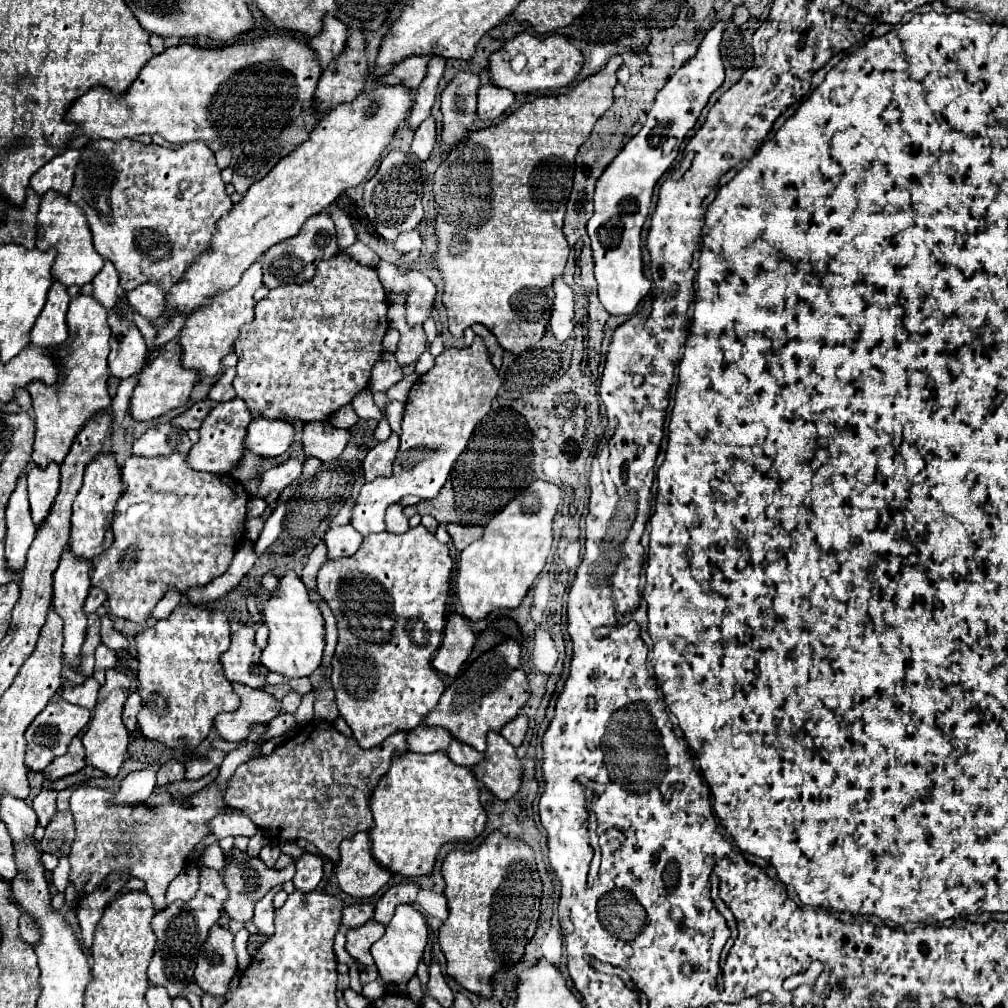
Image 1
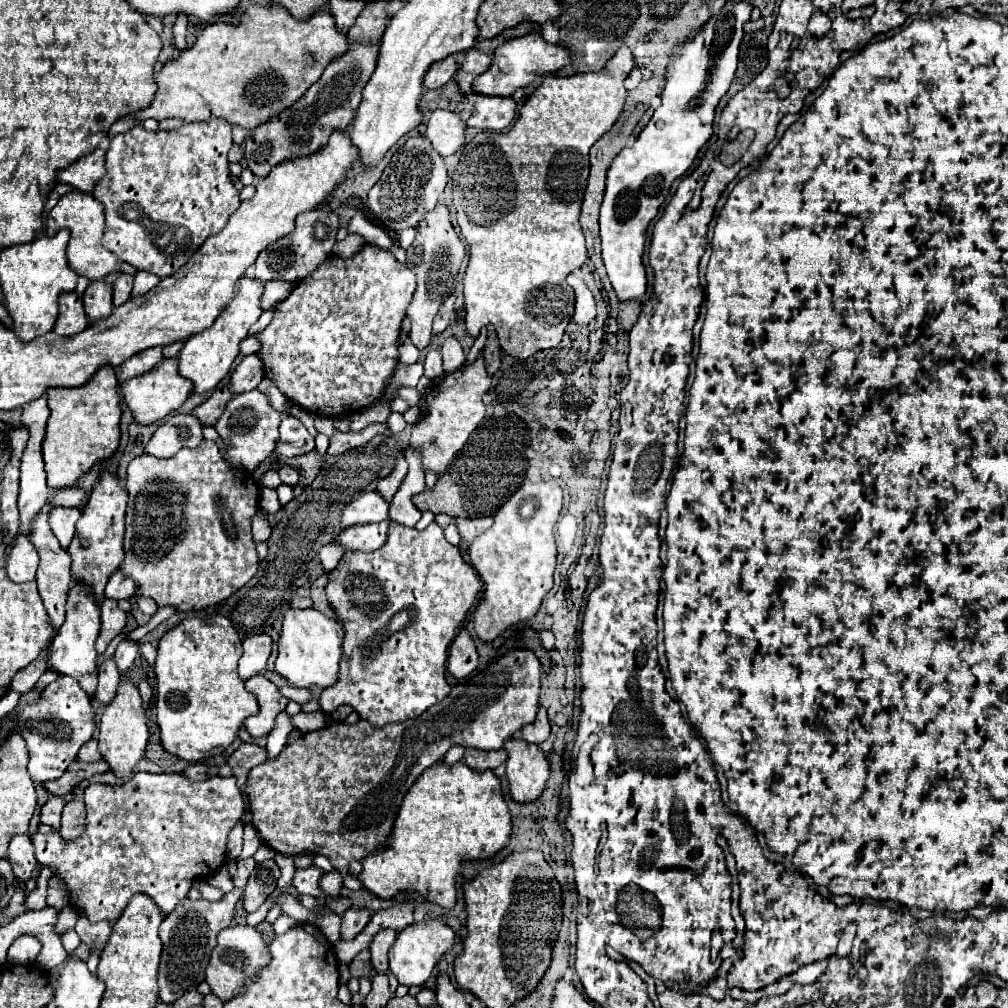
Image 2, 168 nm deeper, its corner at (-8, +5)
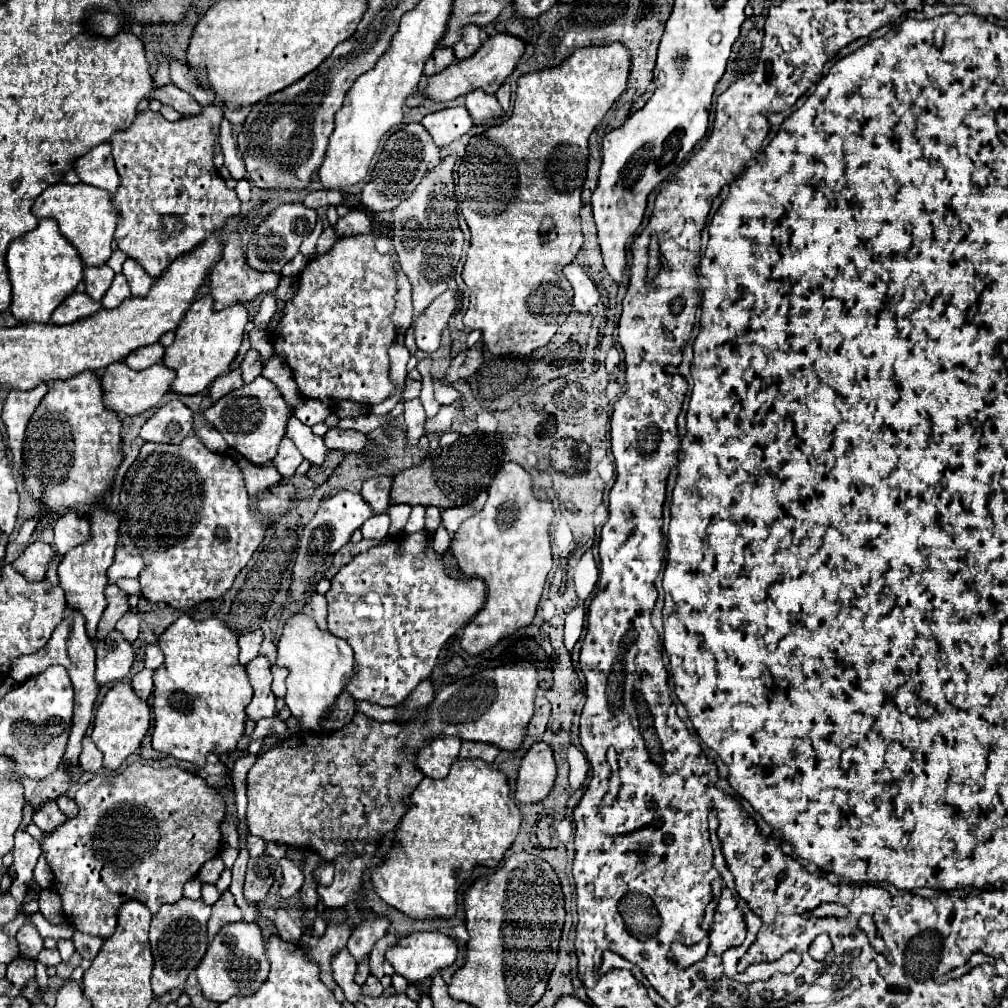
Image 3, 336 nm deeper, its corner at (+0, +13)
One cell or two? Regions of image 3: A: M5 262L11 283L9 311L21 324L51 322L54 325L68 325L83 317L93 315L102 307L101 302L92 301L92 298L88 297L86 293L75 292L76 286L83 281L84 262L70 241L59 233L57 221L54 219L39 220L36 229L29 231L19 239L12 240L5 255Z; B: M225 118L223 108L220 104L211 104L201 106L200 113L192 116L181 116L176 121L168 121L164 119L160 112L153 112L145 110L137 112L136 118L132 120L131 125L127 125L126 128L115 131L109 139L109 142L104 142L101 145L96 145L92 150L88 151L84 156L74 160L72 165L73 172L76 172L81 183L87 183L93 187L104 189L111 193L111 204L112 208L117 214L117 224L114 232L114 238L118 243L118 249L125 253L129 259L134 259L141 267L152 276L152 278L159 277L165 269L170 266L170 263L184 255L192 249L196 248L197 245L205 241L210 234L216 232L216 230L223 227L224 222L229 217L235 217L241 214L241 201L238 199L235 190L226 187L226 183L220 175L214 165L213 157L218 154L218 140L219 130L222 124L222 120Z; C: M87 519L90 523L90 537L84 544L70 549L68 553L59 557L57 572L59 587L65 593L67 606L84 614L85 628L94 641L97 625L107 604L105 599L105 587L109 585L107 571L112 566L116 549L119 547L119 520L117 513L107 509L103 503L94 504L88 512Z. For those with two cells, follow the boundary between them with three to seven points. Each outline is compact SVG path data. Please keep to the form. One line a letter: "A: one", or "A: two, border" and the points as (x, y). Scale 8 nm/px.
A: two, border (74, 292), (72, 291), (54, 309), (50, 316), (51, 321)
B: two, border (109, 141), (110, 152), (119, 181), (118, 186), (111, 194)
C: one

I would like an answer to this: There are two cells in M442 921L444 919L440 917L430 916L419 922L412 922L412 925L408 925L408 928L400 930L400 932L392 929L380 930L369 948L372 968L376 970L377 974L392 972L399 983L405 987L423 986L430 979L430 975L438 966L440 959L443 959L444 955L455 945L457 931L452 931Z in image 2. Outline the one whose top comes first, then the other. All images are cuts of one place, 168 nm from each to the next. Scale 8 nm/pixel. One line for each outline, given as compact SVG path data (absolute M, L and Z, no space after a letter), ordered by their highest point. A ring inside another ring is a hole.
M426 917L426 919L412 922L408 928L397 932L396 942L389 951L389 972L392 972L401 985L405 987L423 986L434 968L438 966L440 959L454 947L454 932L448 925L442 923L444 919L440 917Z
M382 929L370 944L372 968L377 974L389 973L389 951L396 942L397 931Z

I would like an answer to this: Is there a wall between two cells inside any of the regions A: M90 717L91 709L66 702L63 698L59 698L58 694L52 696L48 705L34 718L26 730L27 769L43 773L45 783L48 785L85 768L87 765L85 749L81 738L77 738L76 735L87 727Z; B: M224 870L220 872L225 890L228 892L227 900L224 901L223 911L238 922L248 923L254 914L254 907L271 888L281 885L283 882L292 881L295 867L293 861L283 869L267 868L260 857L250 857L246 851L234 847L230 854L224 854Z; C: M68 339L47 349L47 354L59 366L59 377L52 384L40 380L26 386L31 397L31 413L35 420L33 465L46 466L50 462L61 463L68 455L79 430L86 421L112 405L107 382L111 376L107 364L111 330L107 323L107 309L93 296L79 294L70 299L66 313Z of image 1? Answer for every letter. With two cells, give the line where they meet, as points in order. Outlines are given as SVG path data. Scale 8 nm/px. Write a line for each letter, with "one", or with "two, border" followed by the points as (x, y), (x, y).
A: two, border (75, 737), (67, 745), (66, 751), (55, 757), (43, 772)
B: one
C: one

